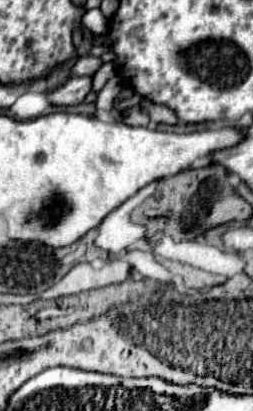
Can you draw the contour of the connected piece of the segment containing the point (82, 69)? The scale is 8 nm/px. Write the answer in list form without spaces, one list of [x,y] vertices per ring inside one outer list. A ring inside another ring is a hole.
[[[78,56],[78,60],[70,68],[70,74],[72,76],[92,76],[100,66],[102,66],[100,58],[94,58],[94,56]]]

